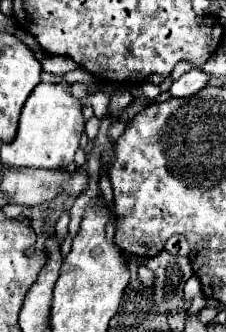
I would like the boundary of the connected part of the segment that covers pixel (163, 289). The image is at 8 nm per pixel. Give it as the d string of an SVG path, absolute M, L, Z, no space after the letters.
M166 249L146 261L146 267L154 271L154 301L158 311L172 311L182 303L182 285L194 275L188 257L174 257Z

